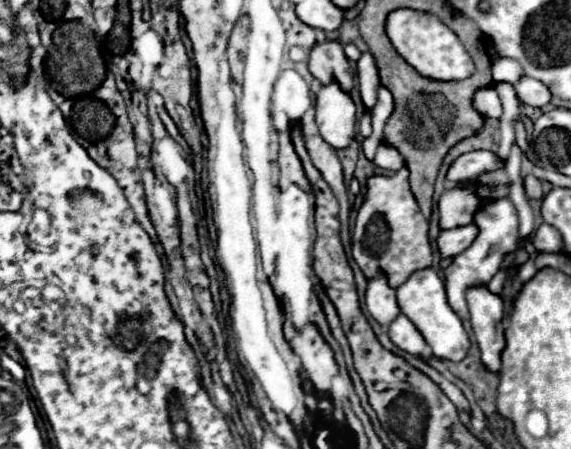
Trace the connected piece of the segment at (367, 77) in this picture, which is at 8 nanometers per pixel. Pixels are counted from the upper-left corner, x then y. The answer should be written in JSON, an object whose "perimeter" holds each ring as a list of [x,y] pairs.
{"perimeter":[[[363,53],[361,59],[357,61],[357,81],[359,81],[359,91],[361,99],[367,111],[373,111],[377,103],[377,89],[379,89],[379,73],[375,69],[375,59],[371,53]]]}

